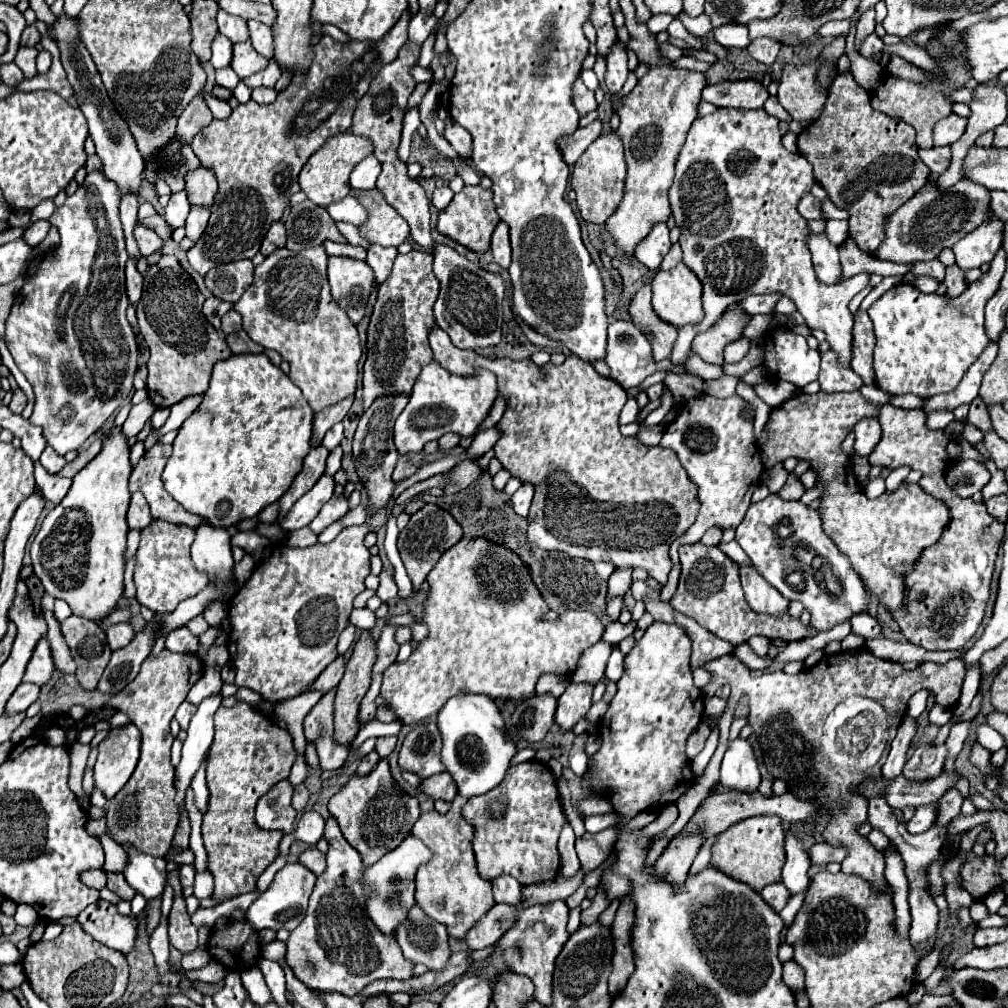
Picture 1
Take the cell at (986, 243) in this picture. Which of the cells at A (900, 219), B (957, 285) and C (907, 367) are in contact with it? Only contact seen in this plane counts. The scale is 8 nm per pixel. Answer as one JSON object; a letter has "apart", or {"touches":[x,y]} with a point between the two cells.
{"A":{"touches":[970,232]},"B":{"touches":[959,267]},"C":{"touches":[995,254]}}

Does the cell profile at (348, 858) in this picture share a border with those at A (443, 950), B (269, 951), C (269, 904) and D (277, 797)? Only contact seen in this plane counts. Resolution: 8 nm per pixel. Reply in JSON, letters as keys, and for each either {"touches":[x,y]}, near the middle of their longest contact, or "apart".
{"A":{"touches":[402,952]},"B":{"touches":[286,952]},"C":{"touches":[306,906]},"D":"apart"}

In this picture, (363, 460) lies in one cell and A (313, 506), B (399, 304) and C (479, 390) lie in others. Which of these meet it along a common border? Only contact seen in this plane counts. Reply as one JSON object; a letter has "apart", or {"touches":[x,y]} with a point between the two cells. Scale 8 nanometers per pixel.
{"A":"apart","B":{"touches":[385,395]},"C":{"touches":[393,426]}}

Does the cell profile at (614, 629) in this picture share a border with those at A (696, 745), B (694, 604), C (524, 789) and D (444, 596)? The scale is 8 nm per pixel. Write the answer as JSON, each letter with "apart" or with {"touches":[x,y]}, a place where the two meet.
{"A":"apart","B":"apart","C":"apart","D":{"touches":[602,633]}}

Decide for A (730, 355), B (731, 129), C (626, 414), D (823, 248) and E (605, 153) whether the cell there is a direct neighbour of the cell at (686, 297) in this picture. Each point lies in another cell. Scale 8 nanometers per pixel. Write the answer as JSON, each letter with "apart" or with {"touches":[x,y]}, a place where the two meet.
{"A":"apart","B":{"touches":[701,295]},"C":"apart","D":"apart","E":"apart"}

